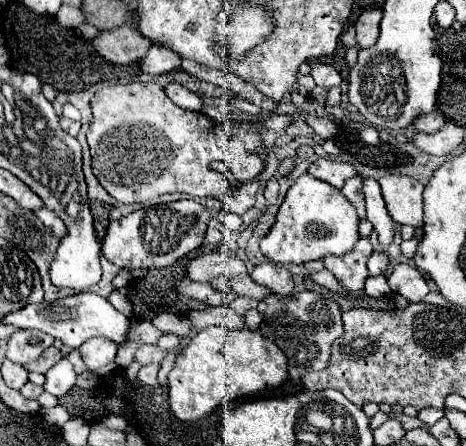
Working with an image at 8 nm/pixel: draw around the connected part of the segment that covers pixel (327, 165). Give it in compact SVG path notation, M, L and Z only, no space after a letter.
M317 159L315 163L311 163L309 167L309 173L337 189L343 187L343 183L347 179L351 179L353 175L357 175L355 167L349 165L349 163L343 163L343 161L333 161L333 159Z

